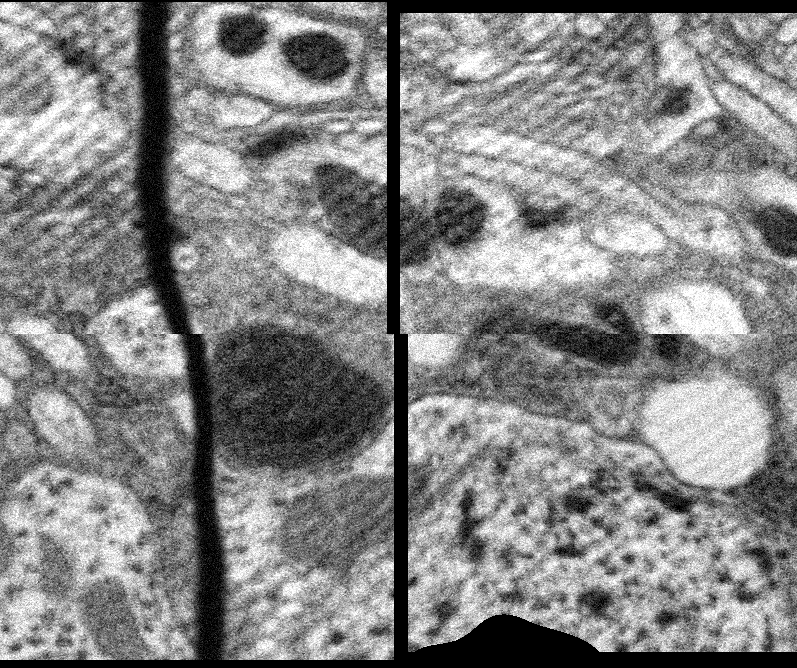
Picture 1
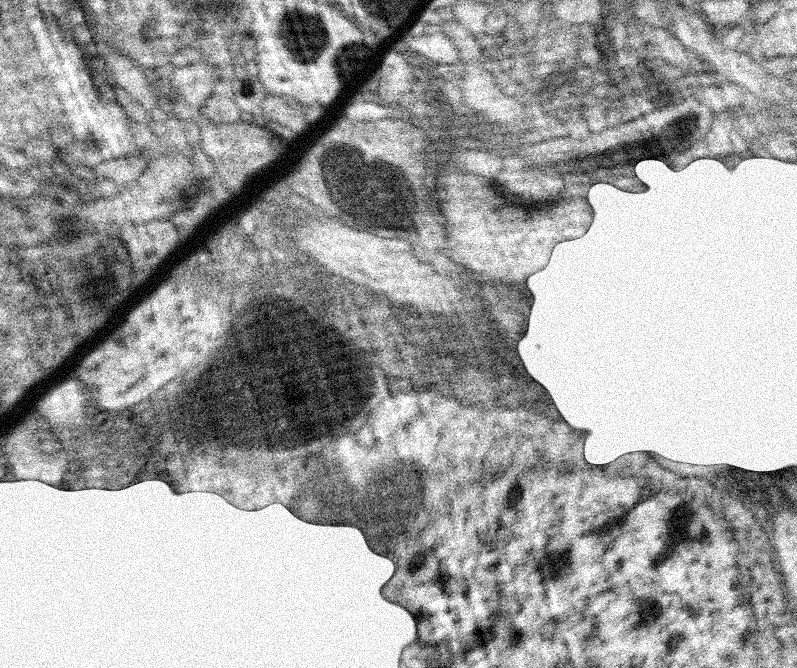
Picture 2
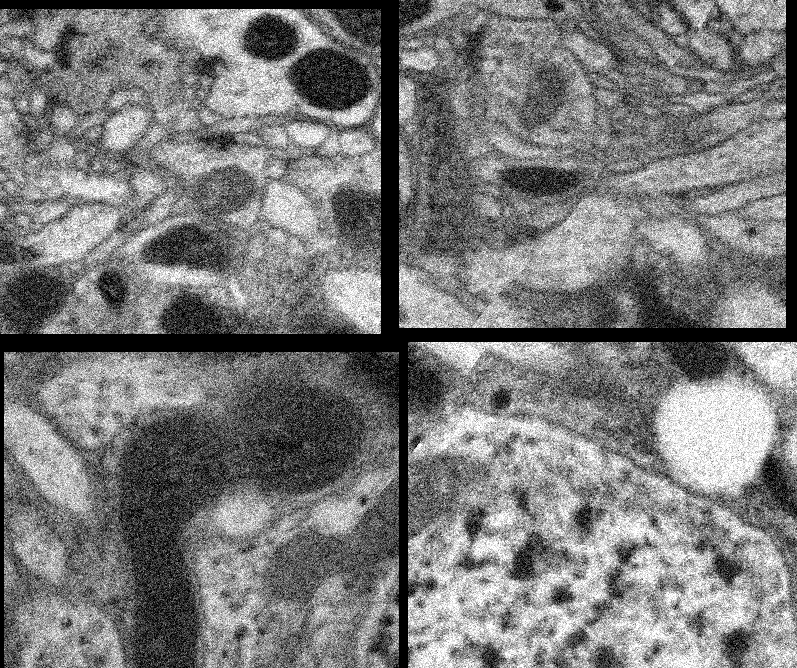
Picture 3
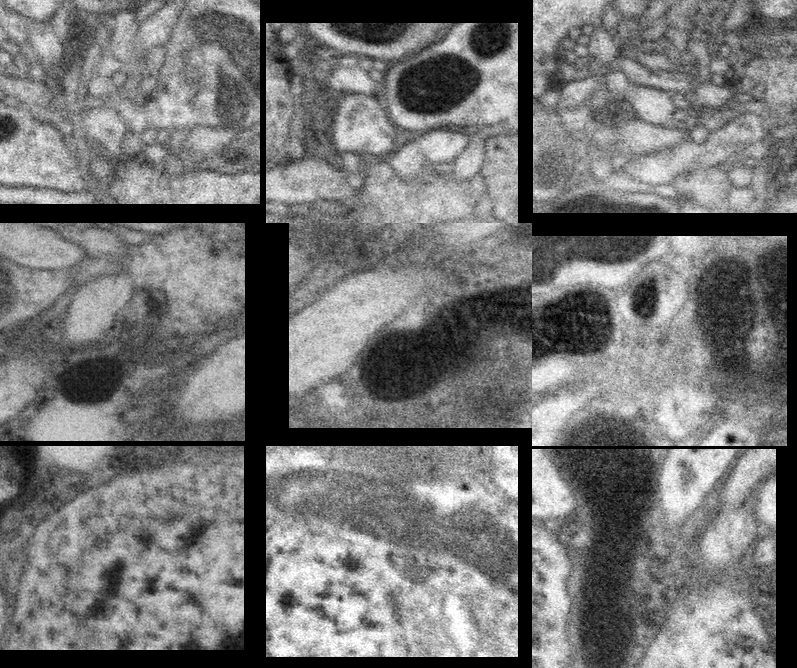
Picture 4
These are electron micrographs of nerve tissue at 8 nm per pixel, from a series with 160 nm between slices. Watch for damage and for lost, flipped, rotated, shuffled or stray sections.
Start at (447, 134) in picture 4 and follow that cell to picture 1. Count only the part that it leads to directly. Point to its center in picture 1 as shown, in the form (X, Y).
(232, 111)

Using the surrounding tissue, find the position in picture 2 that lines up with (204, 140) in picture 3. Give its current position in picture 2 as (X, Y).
(247, 128)

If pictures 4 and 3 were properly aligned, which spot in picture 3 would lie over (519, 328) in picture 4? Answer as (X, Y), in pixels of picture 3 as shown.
(288, 372)

